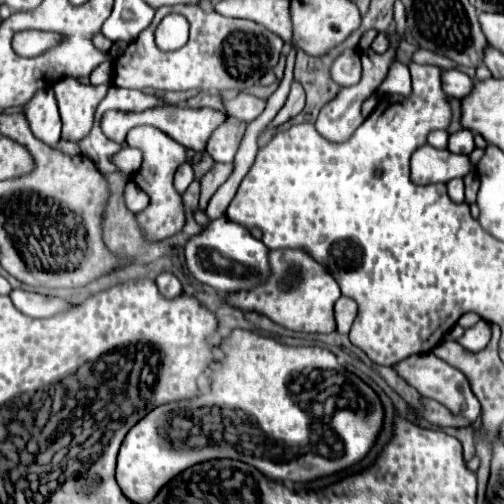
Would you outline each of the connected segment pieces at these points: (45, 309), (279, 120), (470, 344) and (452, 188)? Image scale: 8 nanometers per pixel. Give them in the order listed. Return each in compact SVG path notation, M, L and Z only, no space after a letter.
M12 290L10 300L22 314L30 318L48 318L48 316L54 316L56 312L62 312L64 308L70 308L70 302L62 298L42 296L28 290Z
M294 80L286 104L284 104L282 110L276 114L276 118L272 120L270 126L280 126L280 124L284 124L286 120L290 120L290 118L294 118L296 114L300 114L302 108L304 108L304 88Z
M480 320L476 326L468 328L458 342L470 352L480 352L490 342L490 324L486 320Z
M456 178L453 180L450 180L446 184L447 186L447 193L454 202L464 202L465 200L465 186L463 179Z

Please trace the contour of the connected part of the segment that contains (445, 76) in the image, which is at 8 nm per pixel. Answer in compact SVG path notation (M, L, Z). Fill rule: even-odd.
M460 70L442 72L442 80L444 80L444 92L448 92L448 96L454 96L460 100L466 98L474 90L474 80Z

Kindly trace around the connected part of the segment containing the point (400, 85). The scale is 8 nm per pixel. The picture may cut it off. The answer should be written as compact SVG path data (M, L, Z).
M394 58L390 66L392 68L390 68L388 76L380 84L380 92L408 96L410 94L410 72L408 72L408 66L402 64L398 58Z

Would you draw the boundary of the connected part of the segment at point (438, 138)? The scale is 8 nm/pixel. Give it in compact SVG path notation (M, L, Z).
M430 132L428 134L428 144L440 150L448 148L448 132Z

